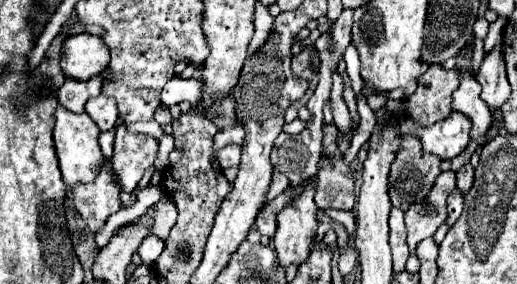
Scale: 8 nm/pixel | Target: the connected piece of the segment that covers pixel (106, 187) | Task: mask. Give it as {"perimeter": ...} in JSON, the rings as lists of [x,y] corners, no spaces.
{"perimeter":[[[103,160],[93,182],[77,184],[71,188],[71,192],[75,208],[79,210],[91,232],[97,232],[111,214],[121,210],[119,188],[113,182],[113,172],[107,166],[107,160]]]}

